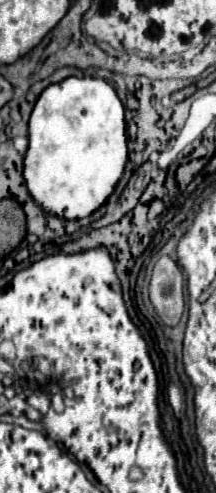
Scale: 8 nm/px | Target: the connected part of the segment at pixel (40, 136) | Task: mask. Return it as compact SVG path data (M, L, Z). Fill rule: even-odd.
M67 77L61 83L49 85L33 107L29 119L29 149L25 153L25 185L45 213L67 221L83 219L97 211L109 195L113 195L123 175L127 153L125 107L115 89L105 79Z

